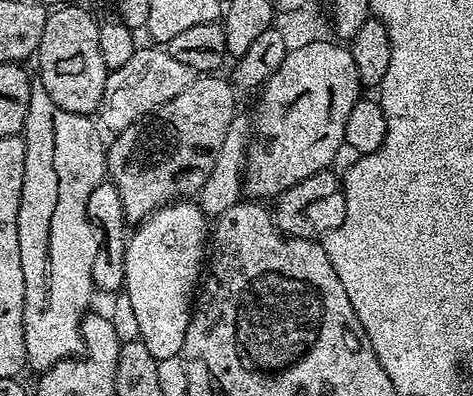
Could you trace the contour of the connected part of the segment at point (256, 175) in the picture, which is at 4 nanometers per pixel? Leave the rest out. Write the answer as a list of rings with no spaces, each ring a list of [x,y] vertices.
[[[322,38],[289,50],[283,58],[283,66],[271,74],[259,95],[257,113],[251,116],[251,139],[245,151],[243,192],[249,198],[276,198],[291,186],[303,182],[303,178],[311,178],[334,167],[333,159],[345,144],[347,117],[351,114],[351,106],[362,99],[363,85],[359,70],[355,70],[352,51],[344,43]]]

